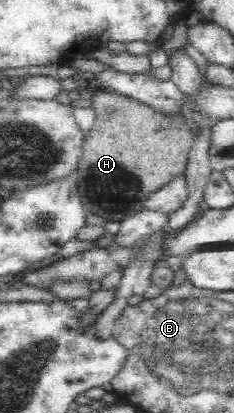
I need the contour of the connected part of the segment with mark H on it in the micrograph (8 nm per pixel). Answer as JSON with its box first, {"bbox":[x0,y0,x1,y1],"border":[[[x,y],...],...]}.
{"bbox":[74,89,193,220],"border":[[[103,89],[91,100],[96,114],[94,125],[84,137],[74,178],[87,212],[117,220],[121,214],[133,215],[141,208],[141,200],[185,172],[193,135],[181,111],[158,111],[134,98]]]}

